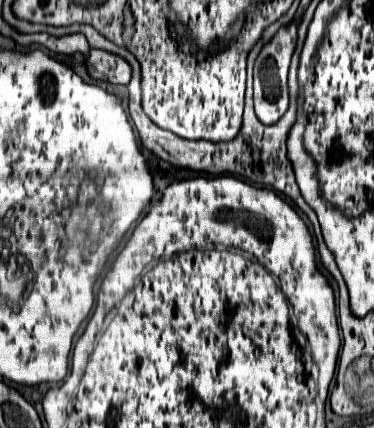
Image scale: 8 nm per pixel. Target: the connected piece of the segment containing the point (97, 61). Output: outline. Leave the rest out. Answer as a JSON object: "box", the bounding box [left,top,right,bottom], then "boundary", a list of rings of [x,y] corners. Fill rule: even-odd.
{"box":[84,49,130,85],"boundary":[[[90,49],[84,65],[90,79],[94,81],[104,81],[114,85],[126,85],[130,81],[130,65],[114,53],[102,49]]]}

